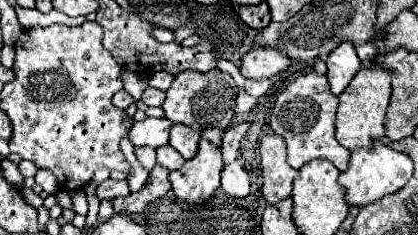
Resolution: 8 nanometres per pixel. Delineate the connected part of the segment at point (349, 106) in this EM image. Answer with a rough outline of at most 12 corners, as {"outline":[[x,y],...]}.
{"outline":[[365,63],[339,95],[337,141],[385,135],[391,71]]}

